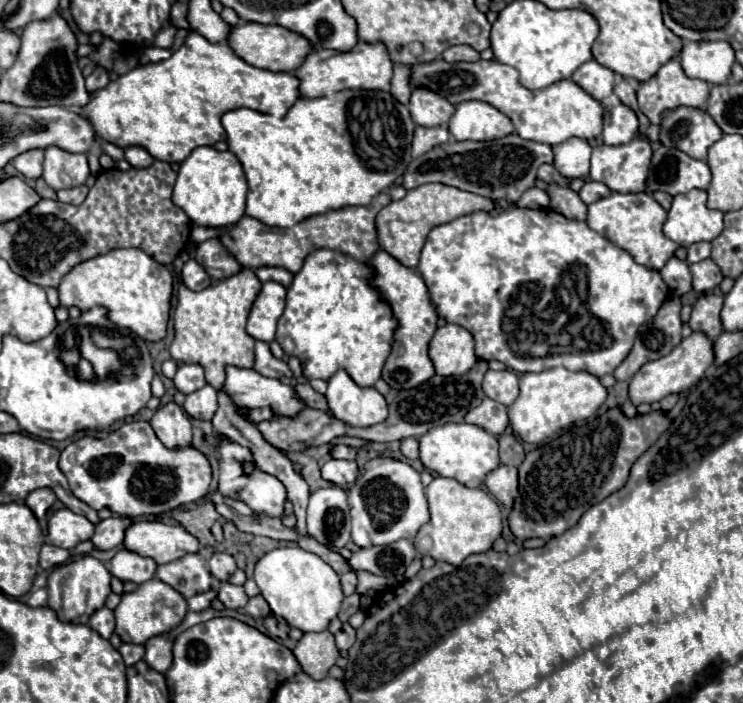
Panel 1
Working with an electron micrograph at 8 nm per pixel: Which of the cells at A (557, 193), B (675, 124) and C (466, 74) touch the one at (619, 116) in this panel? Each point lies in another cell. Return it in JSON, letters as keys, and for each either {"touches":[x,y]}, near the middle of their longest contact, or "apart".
{"A":"apart","B":"apart","C":{"touches":[602,124]}}

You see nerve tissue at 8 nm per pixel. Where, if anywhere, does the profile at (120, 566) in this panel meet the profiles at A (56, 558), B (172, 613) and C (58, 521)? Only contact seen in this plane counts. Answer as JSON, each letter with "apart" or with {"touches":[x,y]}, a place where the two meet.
{"A":"apart","B":{"touches":[146,580]},"C":"apart"}

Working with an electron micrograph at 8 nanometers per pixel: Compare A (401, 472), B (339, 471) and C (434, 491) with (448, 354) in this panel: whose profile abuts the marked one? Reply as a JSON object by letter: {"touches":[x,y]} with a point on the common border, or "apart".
{"A":"apart","B":"apart","C":"apart"}

